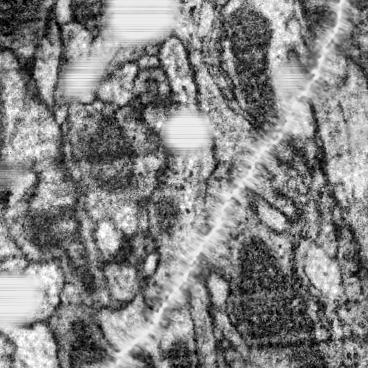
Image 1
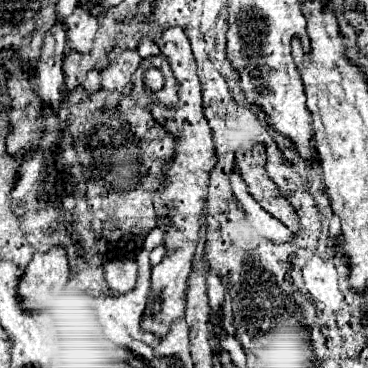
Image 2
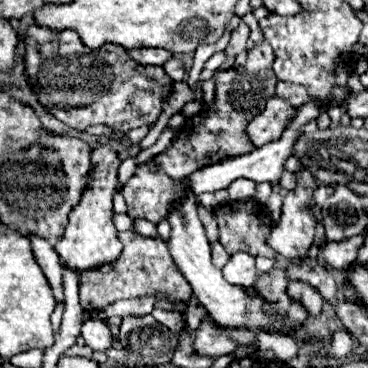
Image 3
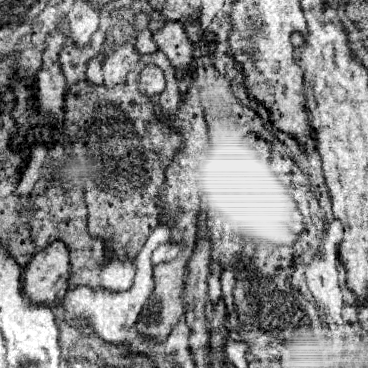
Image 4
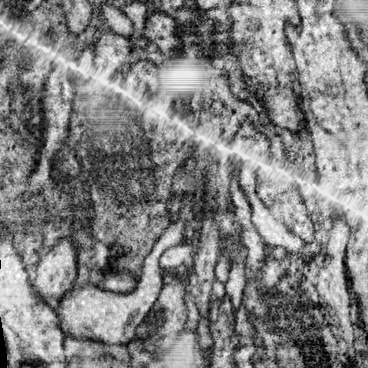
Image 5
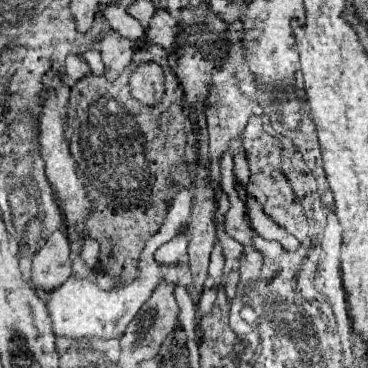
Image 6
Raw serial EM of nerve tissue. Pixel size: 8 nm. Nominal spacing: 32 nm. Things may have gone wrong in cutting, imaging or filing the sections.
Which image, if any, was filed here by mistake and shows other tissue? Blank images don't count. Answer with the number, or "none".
3

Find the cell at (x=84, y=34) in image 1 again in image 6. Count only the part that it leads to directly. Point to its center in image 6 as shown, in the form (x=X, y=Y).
(x=84, y=8)

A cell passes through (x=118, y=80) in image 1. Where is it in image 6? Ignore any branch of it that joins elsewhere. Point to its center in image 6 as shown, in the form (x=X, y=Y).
(x=117, y=53)

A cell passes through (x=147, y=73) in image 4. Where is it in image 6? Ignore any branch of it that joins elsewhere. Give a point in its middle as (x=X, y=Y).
(x=147, y=83)

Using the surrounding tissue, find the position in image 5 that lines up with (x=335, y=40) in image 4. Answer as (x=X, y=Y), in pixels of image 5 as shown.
(x=329, y=36)

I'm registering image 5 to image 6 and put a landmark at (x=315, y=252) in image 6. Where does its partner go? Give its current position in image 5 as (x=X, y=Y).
(x=321, y=256)

